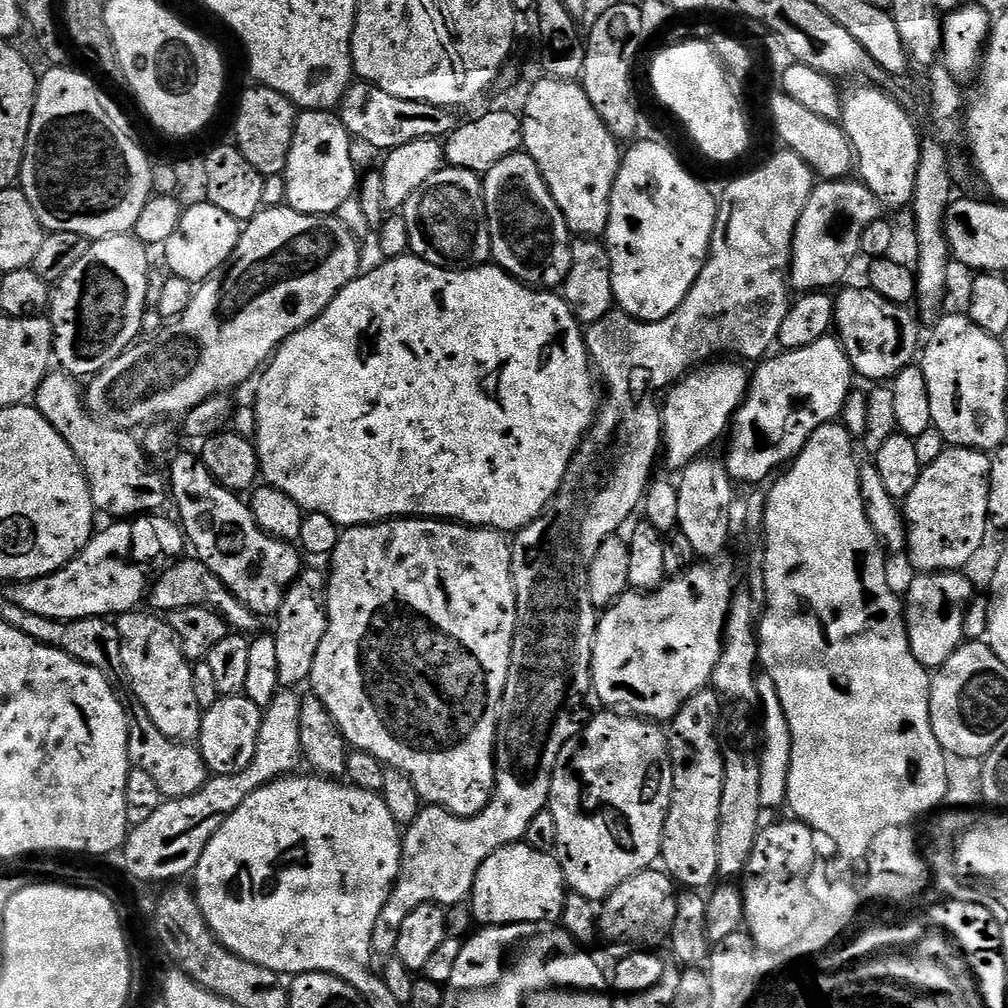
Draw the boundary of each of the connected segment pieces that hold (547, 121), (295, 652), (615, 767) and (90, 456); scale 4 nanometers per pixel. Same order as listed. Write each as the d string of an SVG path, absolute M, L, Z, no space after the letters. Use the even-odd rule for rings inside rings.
M543 79L529 90L522 111L523 151L534 158L569 229L580 238L603 237L608 228L610 198L620 169L621 145L604 125L598 110L594 110L584 87L571 80Z
M314 568L303 569L299 578L288 588L275 620L276 629L272 635L277 647L278 680L283 689L290 690L309 679L314 656L328 629L327 575Z
M612 710L601 711L601 716L596 716L585 723L578 739L568 741L567 746L558 754L556 769L552 775L552 785L548 795L548 808L552 812L552 824L556 827L556 848L560 865L564 867L564 879L571 891L582 894L591 900L602 902L626 878L634 878L634 874L647 872L652 864L661 859L663 846L663 826L667 820L668 808L672 800L672 762L669 756L668 739L665 729L659 723L649 722L631 714L617 714Z
M63 370L49 371L38 386L34 407L62 434L62 438L66 438L79 458L84 477L88 479L88 488L92 491L93 504L101 513L109 512L112 518L139 517L149 510L160 510L170 500L170 488L165 477L163 480L152 469L149 453L137 437L136 440L132 437L135 435L131 431L114 428L93 416L80 384L77 377L69 376Z

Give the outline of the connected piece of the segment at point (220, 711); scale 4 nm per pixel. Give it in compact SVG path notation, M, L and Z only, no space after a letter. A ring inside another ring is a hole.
M246 695L221 696L214 706L203 709L204 717L198 737L198 747L209 773L217 776L233 776L245 772L254 762L256 747L260 741L262 709Z

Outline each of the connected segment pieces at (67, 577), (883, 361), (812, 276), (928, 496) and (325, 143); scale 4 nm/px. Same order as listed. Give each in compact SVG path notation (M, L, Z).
M112 522L109 528L104 528L95 533L88 545L71 560L65 568L60 568L56 572L51 572L45 576L39 576L33 580L16 582L11 585L13 605L24 608L34 614L42 614L44 618L54 618L55 620L85 620L91 616L103 616L105 618L115 617L117 614L130 612L141 607L140 599L145 599L146 589L150 580L147 576L140 575L140 572L132 572L124 564L124 522Z
M867 286L861 288L845 287L839 297L835 297L836 318L834 332L846 350L857 377L865 376L872 382L888 382L902 369L909 367L917 359L922 348L920 324L911 307L895 304L882 294Z
M852 178L843 180L819 181L807 199L799 216L798 226L795 228L794 242L792 243L792 264L789 275L800 290L832 290L835 284L843 285L846 274L849 272L856 256L861 255L861 240L866 228L872 222L883 217L884 205L877 195L870 190L863 181Z
M945 447L938 459L920 469L918 486L910 490L903 501L902 511L908 525L907 555L912 555L912 564L917 573L953 572L963 569L980 552L984 535L990 529L988 503L992 485L992 456L978 448Z
M304 110L296 117L290 158L283 170L287 207L311 216L333 215L342 202L355 197L356 164L352 161L354 141L339 115L332 110Z

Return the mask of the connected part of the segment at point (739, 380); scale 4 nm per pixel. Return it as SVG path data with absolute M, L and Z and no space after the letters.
M724 362L697 367L663 397L662 456L675 470L683 470L691 460L701 459L707 453L704 451L729 431L732 416L748 394L749 369L740 362L720 363Z

